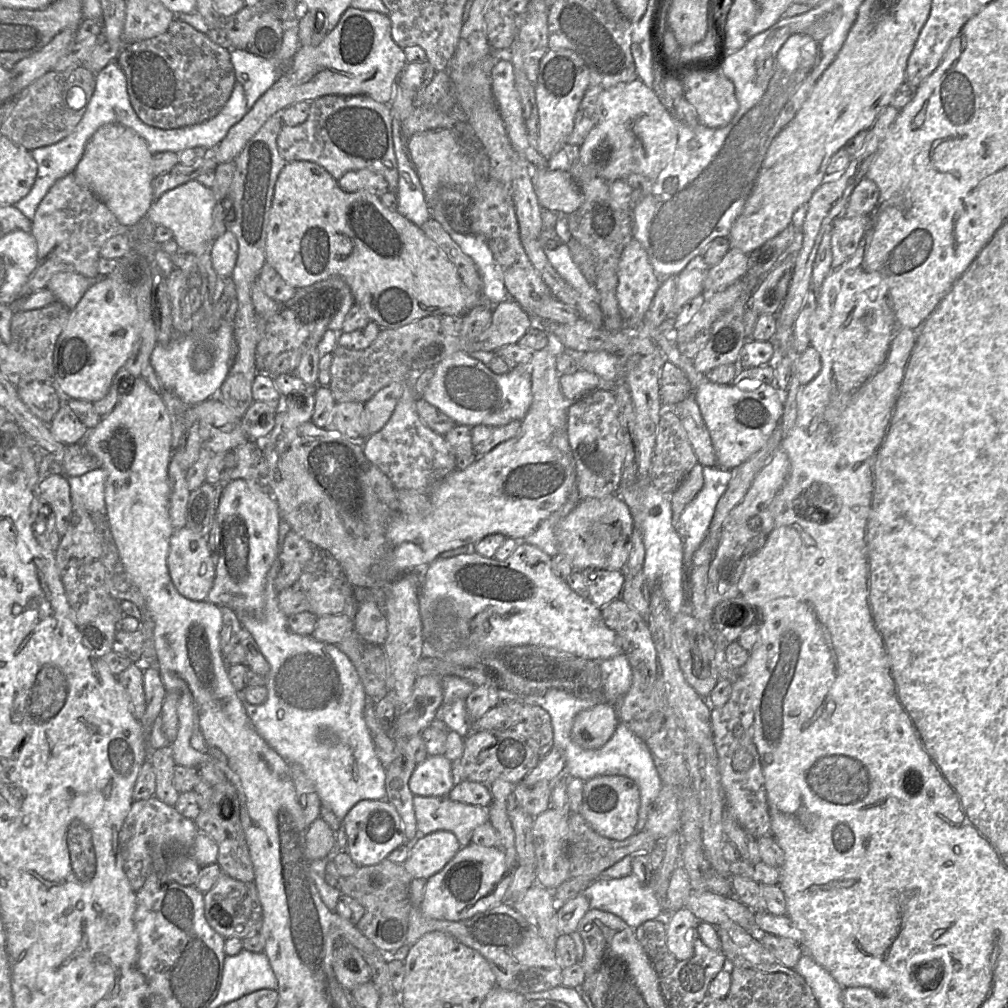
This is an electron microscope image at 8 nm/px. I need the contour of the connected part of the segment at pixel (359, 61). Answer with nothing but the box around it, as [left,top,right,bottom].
[211,5,406,164]

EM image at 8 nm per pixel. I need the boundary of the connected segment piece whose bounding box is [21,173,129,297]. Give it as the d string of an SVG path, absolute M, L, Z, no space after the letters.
M74 173L58 179L48 190L37 207L32 220L31 233L37 242L37 266L30 274L28 281L22 287L21 297L46 288L52 276L59 272L79 273L91 281L98 279L98 261L101 257L100 250L104 243L113 236L128 234L129 228L122 225L109 208L87 187L81 185Z

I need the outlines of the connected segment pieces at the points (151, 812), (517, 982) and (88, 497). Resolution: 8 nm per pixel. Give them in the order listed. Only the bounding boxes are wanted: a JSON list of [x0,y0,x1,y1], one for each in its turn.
[[119,796,201,891],[407,878,562,996],[63,468,107,516]]

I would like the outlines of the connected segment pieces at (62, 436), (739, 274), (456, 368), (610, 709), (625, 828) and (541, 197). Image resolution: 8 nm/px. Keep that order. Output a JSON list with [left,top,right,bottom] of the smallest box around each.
[[48,396,90,445],[704,248,749,293],[421,351,532,427],[572,701,619,749],[580,776,640,841],[533,167,584,214]]

